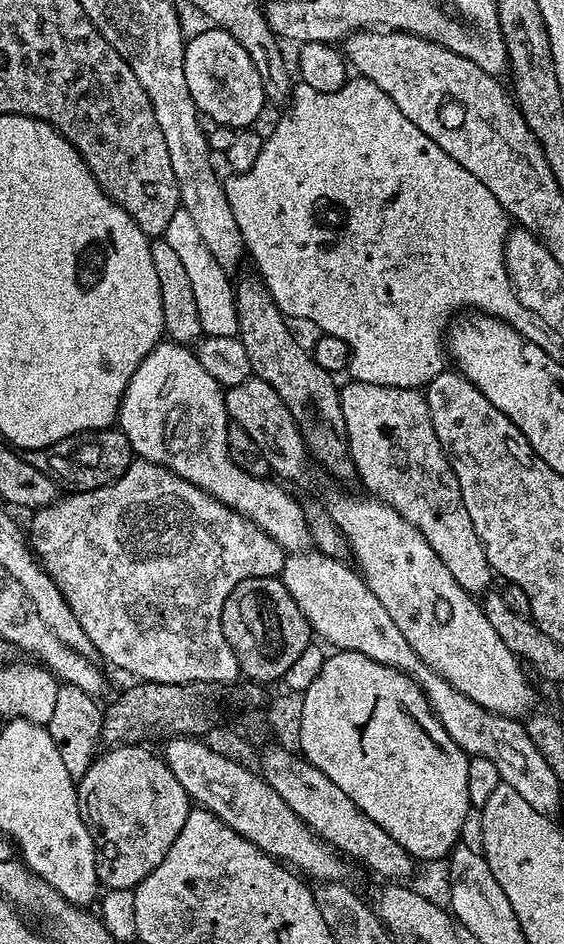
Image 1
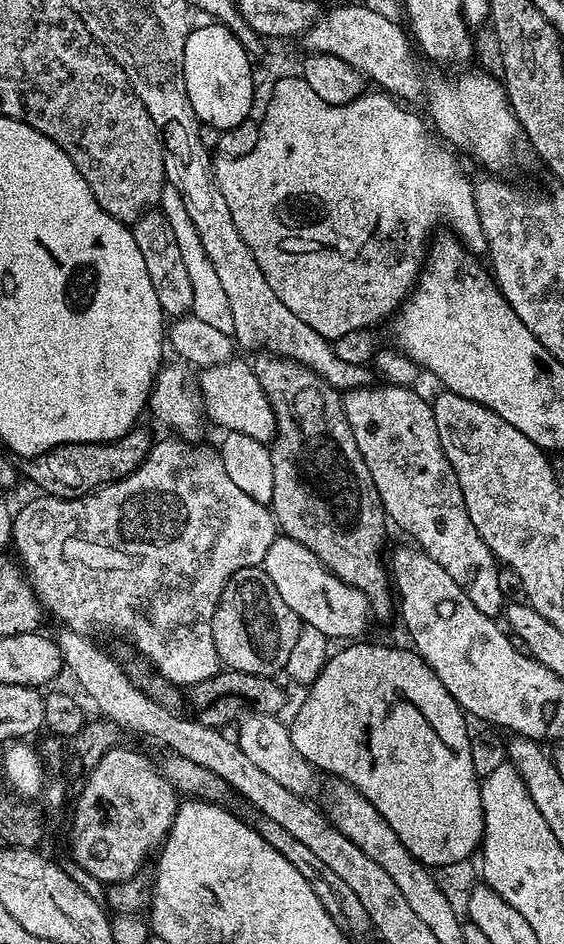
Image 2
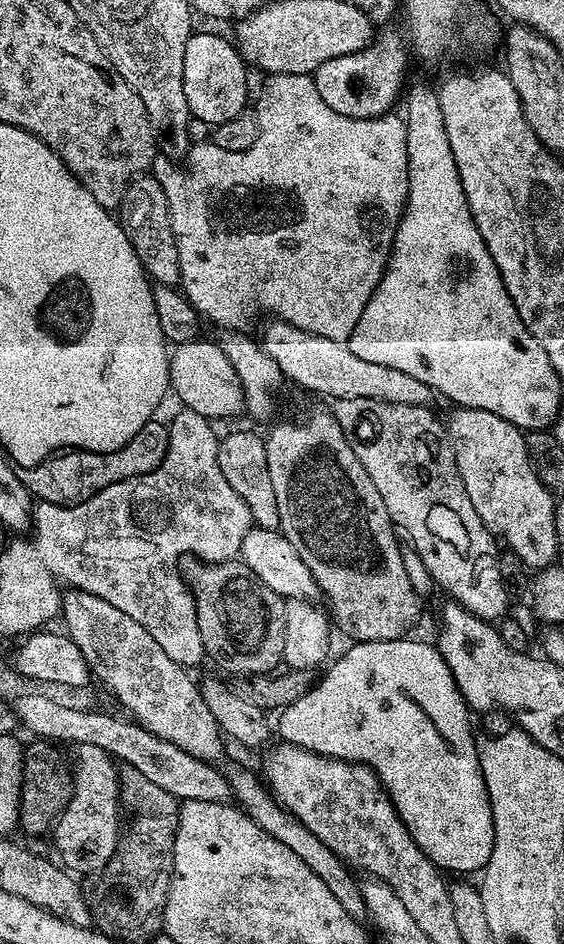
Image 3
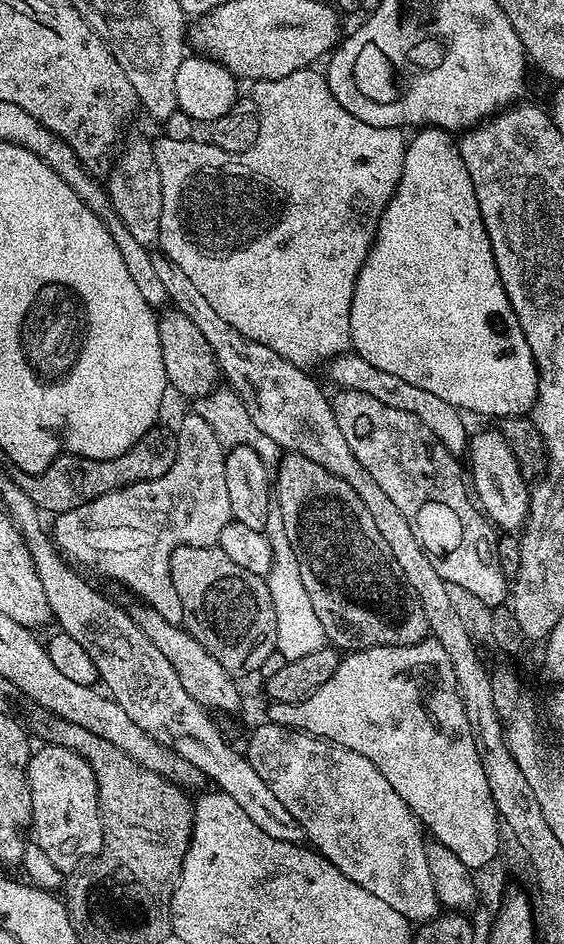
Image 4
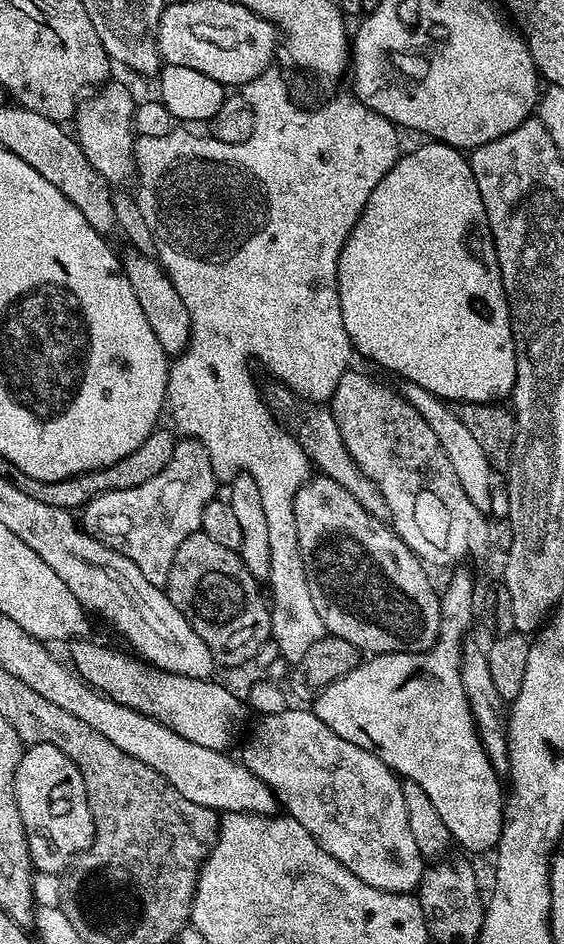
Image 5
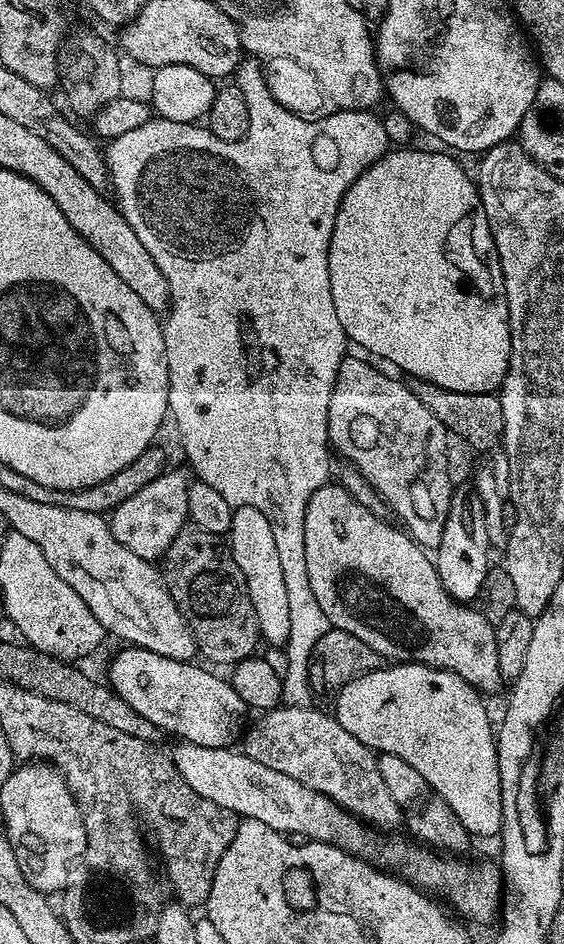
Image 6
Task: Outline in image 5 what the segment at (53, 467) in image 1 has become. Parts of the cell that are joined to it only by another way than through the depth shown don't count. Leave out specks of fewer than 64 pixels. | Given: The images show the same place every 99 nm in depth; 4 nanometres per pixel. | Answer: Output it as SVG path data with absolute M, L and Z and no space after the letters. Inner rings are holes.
M163 426L157 427L145 438L142 446L138 446L138 450L126 454L126 458L122 458L110 466L99 468L93 472L83 472L58 482L38 482L38 478L30 478L26 474L13 471L10 479L14 486L18 486L18 490L22 490L22 494L26 494L30 498L38 498L38 502L44 502L46 506L80 510L85 504L89 504L90 501L102 494L130 490L134 486L142 486L142 482L150 482L150 478L154 478L154 474L162 474L162 470L166 470L170 458L174 458L174 446L177 441L177 437L171 431L169 432Z

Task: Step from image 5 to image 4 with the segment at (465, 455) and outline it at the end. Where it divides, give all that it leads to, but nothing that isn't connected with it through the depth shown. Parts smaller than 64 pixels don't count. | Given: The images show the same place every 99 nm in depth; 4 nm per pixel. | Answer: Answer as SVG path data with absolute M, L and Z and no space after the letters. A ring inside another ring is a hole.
M352 350L331 357L326 367L328 376L337 384L337 389L346 392L365 392L370 394L370 398L378 398L378 402L386 402L386 406L394 406L394 410L412 412L434 433L434 438L438 438L438 442L442 442L442 446L450 450L452 456L460 458L467 453L470 428L464 425L465 413L450 406L450 402L430 394L430 390L421 390L418 386L398 378L398 374L390 374L387 370L378 370L378 366L370 366L366 358L356 355Z

